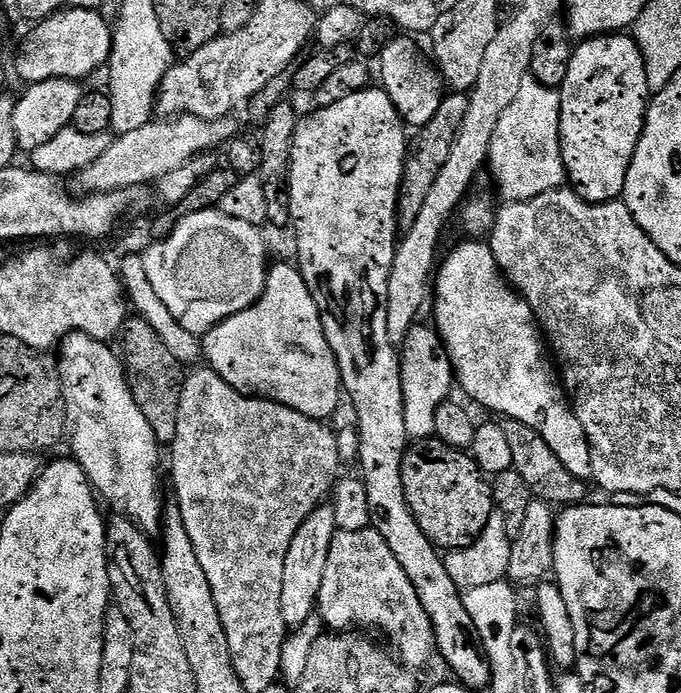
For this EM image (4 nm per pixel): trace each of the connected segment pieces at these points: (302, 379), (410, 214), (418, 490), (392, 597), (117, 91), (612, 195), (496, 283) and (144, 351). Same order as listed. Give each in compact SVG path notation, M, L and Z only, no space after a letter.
M273 263L270 268L270 279L268 288L264 291L264 296L255 308L239 315L232 316L222 324L216 325L215 328L209 330L208 335L202 340L202 354L208 360L207 367L211 371L217 372L222 378L222 382L226 382L234 390L238 390L244 396L254 396L262 400L273 400L282 406L290 406L290 410L298 410L298 414L306 414L306 418L311 420L319 420L321 422L331 421L331 416L340 408L340 396L342 400L342 385L340 383L340 371L338 370L338 362L334 358L334 350L330 350L330 342L326 342L326 334L322 326L322 318L318 306L314 302L314 298L310 294L310 290L306 286L306 282L302 278L299 267L288 264Z
M464 94L445 95L442 106L438 106L438 114L426 122L424 128L415 133L408 149L408 158L404 161L404 173L400 183L400 200L396 204L396 223L401 233L412 229L414 222L418 222L418 214L434 190L434 182L450 159L450 150L454 150L454 142L458 138L458 130L462 130L462 122L466 122L466 112L470 110L468 96Z
M416 442L402 462L406 502L422 526L422 534L440 550L469 548L486 530L494 505L492 485L467 451L439 442Z
M370 526L353 532L337 531L330 545L326 574L322 581L318 615L325 629L339 634L349 630L377 628L392 639L391 647L401 664L409 670L424 668L436 652L436 639L430 618L398 566L398 558L386 546L386 538Z
M160 22L132 24L132 28L115 23L110 59L112 76L108 95L111 98L111 129L117 135L133 133L134 130L140 130L142 126L151 123L156 112L155 104L160 85L175 58L169 40L162 33Z
M609 34L597 38L588 38L575 45L570 62L570 70L566 74L566 82L558 90L560 94L560 149L564 155L564 170L571 191L580 196L588 204L607 204L615 201L624 191L626 174L630 170L630 162L634 158L634 150L638 146L640 136L644 132L644 120L648 117L650 93L646 82L646 66L635 39L628 34Z
M484 242L468 243L472 244L460 244L445 260L443 257L434 276L434 328L448 352L455 383L470 399L477 400L482 407L489 408L492 412L497 412L497 417L517 420L530 426L530 430L538 433L546 446L554 450L562 466L566 466L566 470L570 470L574 478L591 481L592 459L588 439L582 430L582 422L572 410L561 377L546 351L546 340L537 325L531 306L508 283L491 247Z
M133 315L125 319L122 329L123 340L122 360L126 365L127 380L133 400L146 416L146 421L150 422L158 444L171 446L178 434L178 414L186 379L185 365L180 364L178 358L174 358L174 354L170 354L162 338L158 338L154 326L150 326L150 322L146 322L140 316Z

